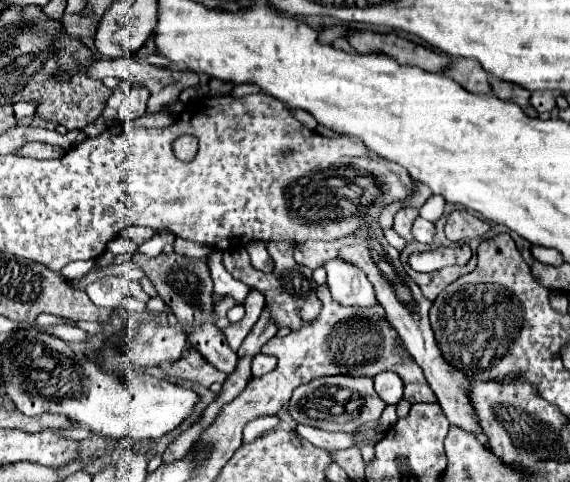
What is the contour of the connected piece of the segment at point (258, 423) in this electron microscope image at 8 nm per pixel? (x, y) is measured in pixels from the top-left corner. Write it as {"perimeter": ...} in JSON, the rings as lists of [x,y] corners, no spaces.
{"perimeter":[[[261,416],[261,418],[247,422],[245,430],[243,430],[243,444],[249,444],[249,442],[253,442],[253,438],[259,438],[261,434],[275,430],[277,424],[279,424],[277,416]]]}

